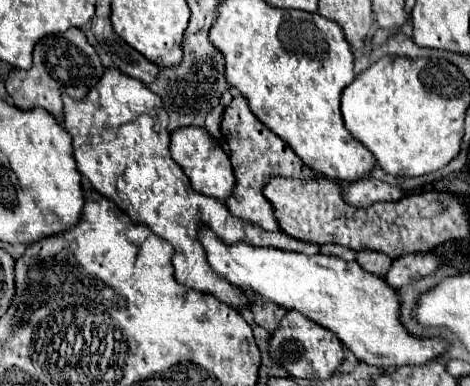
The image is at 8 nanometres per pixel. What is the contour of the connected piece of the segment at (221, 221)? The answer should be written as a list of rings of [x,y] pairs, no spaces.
[[[111,67],[103,73],[97,89],[91,89],[91,93],[87,93],[87,97],[79,103],[69,101],[69,105],[63,107],[63,113],[65,131],[73,139],[73,157],[79,173],[95,191],[125,211],[131,221],[149,225],[155,235],[175,247],[173,267],[179,283],[197,291],[213,293],[227,305],[233,303],[235,309],[247,305],[249,301],[237,287],[217,277],[207,265],[205,251],[197,241],[199,225],[209,225],[227,245],[245,241],[251,245],[299,251],[305,255],[319,253],[317,245],[295,241],[283,231],[263,231],[259,225],[233,217],[225,203],[191,189],[187,175],[169,153],[169,131],[167,123],[161,121],[163,101],[141,81]]]

